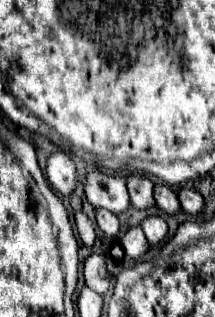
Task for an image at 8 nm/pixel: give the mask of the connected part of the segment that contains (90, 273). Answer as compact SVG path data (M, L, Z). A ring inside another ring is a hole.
M92 254L84 260L84 282L88 288L96 290L98 294L106 294L110 282L108 282L108 272L102 256Z

